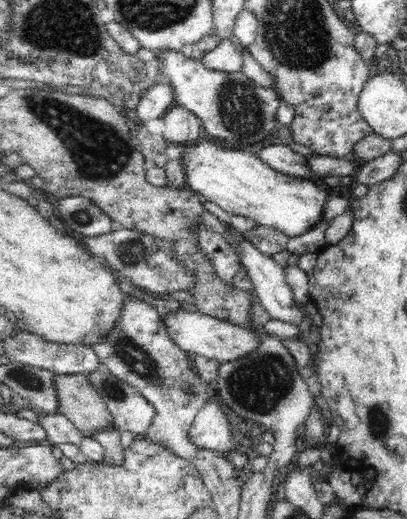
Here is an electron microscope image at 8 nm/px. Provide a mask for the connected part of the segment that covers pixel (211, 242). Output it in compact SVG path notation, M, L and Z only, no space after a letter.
M200 226L199 245L205 255L213 260L213 269L217 277L221 278L223 283L233 282L233 277L242 267L238 254L233 251L225 238L209 227Z

